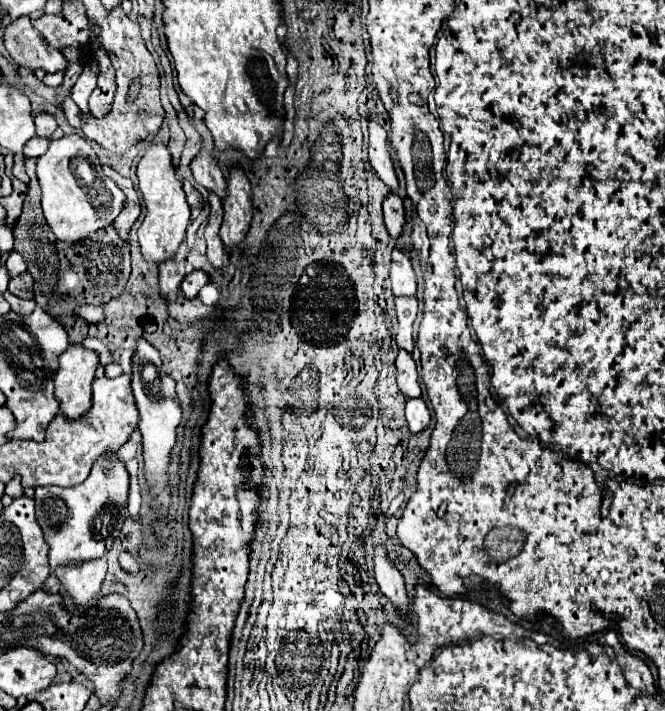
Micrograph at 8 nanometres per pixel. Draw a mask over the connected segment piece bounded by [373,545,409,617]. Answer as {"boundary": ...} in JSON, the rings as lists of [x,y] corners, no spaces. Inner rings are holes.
{"boundary":[[[381,545],[375,547],[373,555],[375,555],[373,557],[373,561],[375,561],[375,579],[377,579],[377,585],[379,585],[381,593],[405,617],[407,607],[409,607],[409,599],[407,599],[407,593],[405,593],[405,583],[403,583],[401,573],[393,565],[393,561],[387,557],[385,547],[381,547]]]}

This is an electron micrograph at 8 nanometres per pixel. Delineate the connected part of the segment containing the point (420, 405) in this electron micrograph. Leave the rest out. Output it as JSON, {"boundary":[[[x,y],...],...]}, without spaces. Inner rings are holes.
{"boundary":[[[407,399],[405,415],[407,415],[407,423],[409,423],[409,431],[411,433],[423,431],[429,425],[429,421],[431,421],[429,409],[427,409],[423,399]]]}

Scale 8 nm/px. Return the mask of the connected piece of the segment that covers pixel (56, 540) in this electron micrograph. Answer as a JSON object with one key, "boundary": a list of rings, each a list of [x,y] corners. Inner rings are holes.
{"boundary":[[[105,453],[95,459],[89,477],[77,487],[37,487],[37,521],[49,543],[51,571],[59,563],[89,561],[105,555],[119,537],[127,519],[129,473],[117,453]]]}

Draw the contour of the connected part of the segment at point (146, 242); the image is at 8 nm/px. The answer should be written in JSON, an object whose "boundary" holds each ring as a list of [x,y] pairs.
{"boundary":[[[157,143],[147,149],[147,153],[143,155],[143,159],[137,165],[137,179],[139,179],[139,189],[143,193],[145,209],[147,209],[147,215],[139,227],[141,253],[147,261],[159,265],[159,263],[175,257],[181,241],[185,239],[185,229],[191,219],[191,209],[185,201],[183,185],[175,175],[175,167],[173,167],[167,145]]]}

